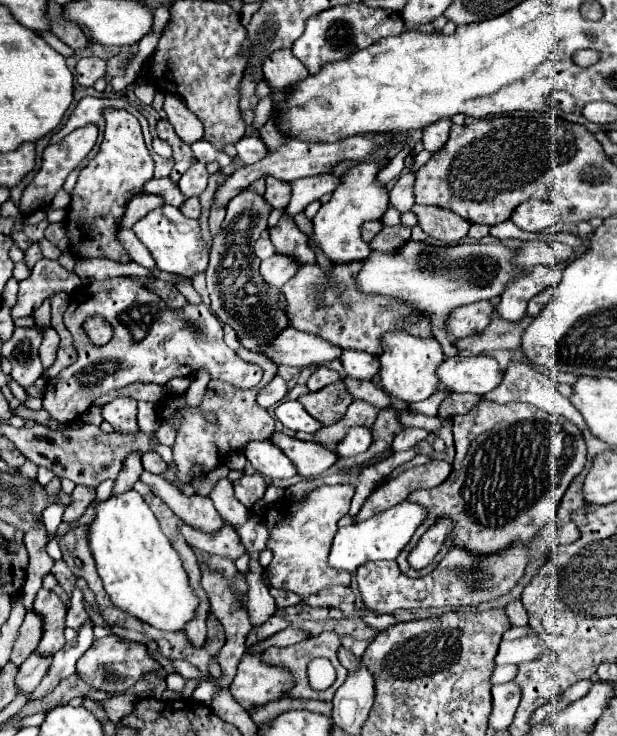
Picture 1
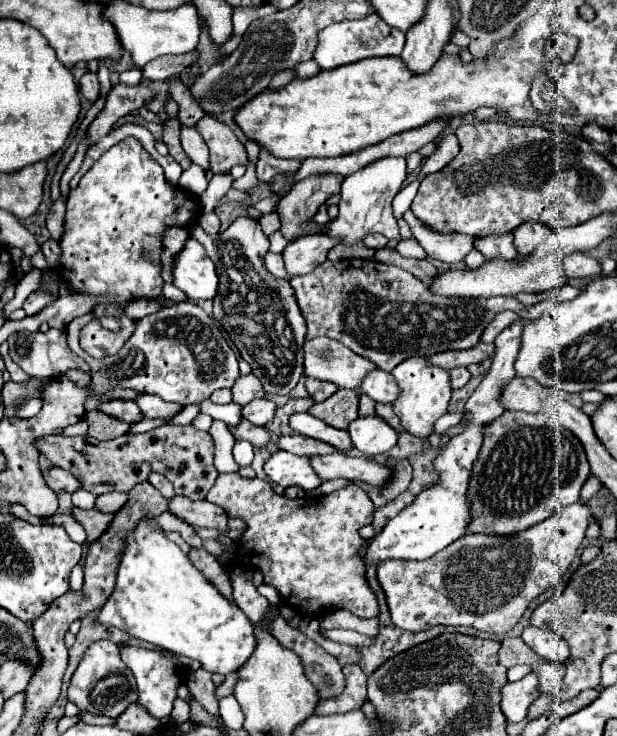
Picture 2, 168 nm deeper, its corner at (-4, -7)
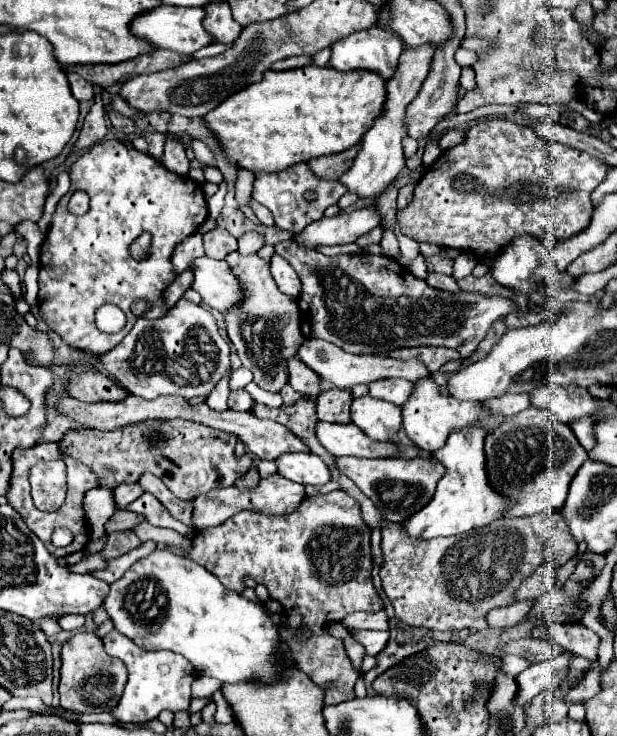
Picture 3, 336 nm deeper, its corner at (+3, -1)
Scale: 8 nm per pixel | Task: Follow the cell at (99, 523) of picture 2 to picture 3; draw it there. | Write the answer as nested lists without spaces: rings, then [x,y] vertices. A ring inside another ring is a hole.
[[[117,509],[117,513],[105,523],[105,531],[107,533],[113,533],[113,531],[129,531],[129,529],[135,529],[141,521],[143,521],[141,515],[129,513],[125,509]]]

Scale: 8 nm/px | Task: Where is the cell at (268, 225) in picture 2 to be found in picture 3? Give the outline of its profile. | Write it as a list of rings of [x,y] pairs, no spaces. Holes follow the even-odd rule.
[[[245,233],[239,239],[239,249],[237,251],[241,255],[251,255],[251,253],[257,253],[261,247],[263,247],[263,237],[259,233]]]

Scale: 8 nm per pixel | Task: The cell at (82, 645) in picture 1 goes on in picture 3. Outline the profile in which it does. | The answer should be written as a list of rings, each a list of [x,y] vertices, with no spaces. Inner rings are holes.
[[[155,549],[149,557],[137,561],[119,581],[111,585],[105,609],[115,629],[127,635],[141,649],[167,649],[183,655],[201,675],[215,677],[221,683],[257,683],[277,685],[283,679],[285,663],[281,659],[279,629],[263,605],[229,591],[223,583],[199,563],[177,557],[165,549]]]

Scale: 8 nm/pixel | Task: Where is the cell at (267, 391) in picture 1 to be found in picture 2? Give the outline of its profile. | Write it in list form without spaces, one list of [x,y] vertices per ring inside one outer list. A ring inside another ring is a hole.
[[[262,397],[262,399],[254,399],[252,403],[248,403],[244,409],[242,409],[242,415],[244,419],[248,419],[250,423],[254,425],[266,425],[272,417],[274,417],[274,411],[276,411],[276,403],[268,397]]]

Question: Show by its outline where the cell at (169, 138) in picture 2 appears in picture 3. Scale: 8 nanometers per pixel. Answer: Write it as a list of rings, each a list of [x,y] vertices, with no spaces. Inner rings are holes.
[[[165,141],[165,153],[163,153],[161,163],[177,175],[187,175],[189,171],[189,159],[179,141]]]

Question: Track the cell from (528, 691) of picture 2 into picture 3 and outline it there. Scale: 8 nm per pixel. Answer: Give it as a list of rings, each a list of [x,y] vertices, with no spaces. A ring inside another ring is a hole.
[[[565,651],[559,657],[553,657],[549,661],[533,663],[529,669],[519,673],[517,675],[517,683],[519,683],[517,703],[525,705],[535,695],[565,683],[567,681],[567,673],[569,673],[569,659],[571,659],[571,655],[573,653]]]

